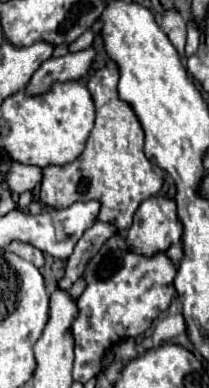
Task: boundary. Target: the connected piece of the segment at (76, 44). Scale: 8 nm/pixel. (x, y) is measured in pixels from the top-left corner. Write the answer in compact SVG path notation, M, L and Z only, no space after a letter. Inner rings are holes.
M87 29L81 37L69 45L69 52L77 52L81 51L81 49L87 49L87 47L93 43L93 37L95 37L93 29Z

